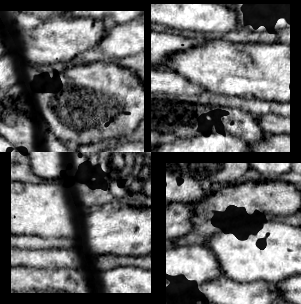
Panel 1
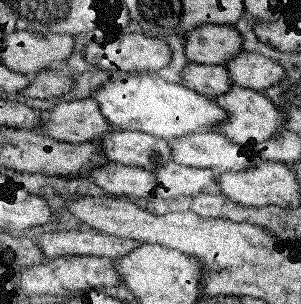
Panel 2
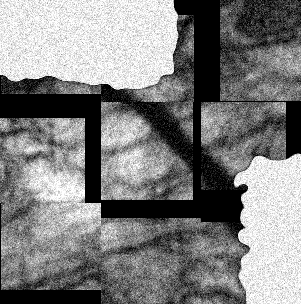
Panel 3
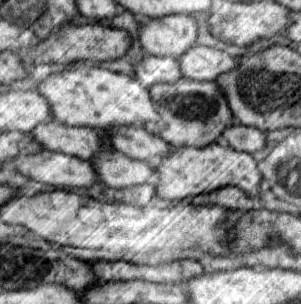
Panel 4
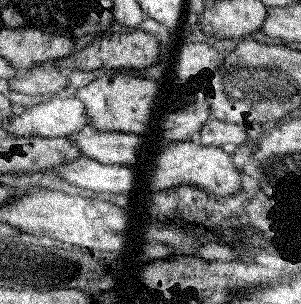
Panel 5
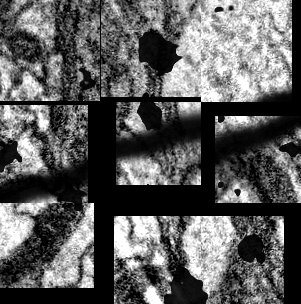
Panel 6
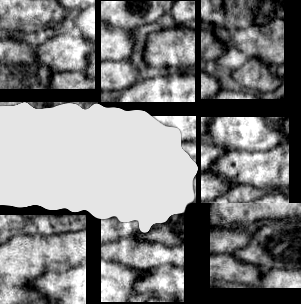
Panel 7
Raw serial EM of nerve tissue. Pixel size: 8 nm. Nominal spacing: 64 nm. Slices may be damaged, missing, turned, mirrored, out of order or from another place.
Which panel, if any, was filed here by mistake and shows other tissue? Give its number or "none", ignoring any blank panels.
6

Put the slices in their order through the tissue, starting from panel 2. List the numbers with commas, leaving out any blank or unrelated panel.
2, 3, 7, 5, 4, 1

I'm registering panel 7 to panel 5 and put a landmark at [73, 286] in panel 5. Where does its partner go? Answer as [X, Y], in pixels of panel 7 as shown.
[264, 264]

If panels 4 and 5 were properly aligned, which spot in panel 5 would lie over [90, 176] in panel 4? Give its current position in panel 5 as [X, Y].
[115, 181]

